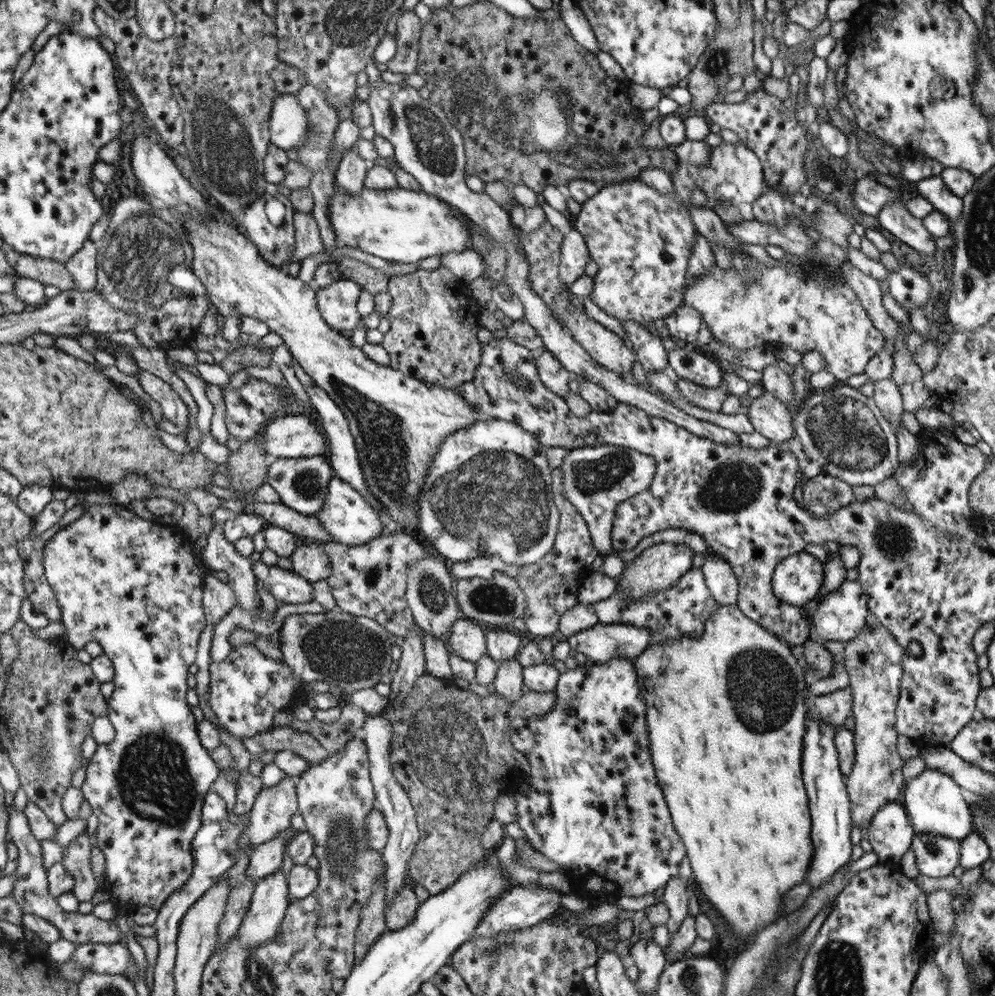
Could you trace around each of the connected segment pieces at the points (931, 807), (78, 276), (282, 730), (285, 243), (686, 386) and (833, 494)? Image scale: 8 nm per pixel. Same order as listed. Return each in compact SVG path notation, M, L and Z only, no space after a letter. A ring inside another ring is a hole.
M925 769L918 777L905 784L904 808L916 833L944 835L961 841L973 832L973 816L969 804L962 797L960 786L951 776L938 770Z
M90 239L65 262L68 272L75 278L75 288L78 292L90 292L98 285L98 262L96 258L96 244Z
M271 727L264 734L241 738L242 744L254 755L267 750L289 750L303 756L310 764L317 765L328 757L316 738L308 731L296 731L289 727Z
M278 193L273 197L264 195L258 198L238 216L241 230L272 266L286 269L291 262L296 245L294 213L295 208L287 196ZM270 200L277 200L286 207L284 222L280 226L274 226L266 214L266 203Z
M680 378L678 389L686 400L710 412L721 412L723 402L731 393L725 379L718 386L708 388Z
M814 476L803 485L802 500L809 512L822 518L856 500L853 487L833 476Z

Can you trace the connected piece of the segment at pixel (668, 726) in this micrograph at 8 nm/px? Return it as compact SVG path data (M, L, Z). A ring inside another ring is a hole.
M719 604L718 610L705 621L704 630L700 635L682 639L666 640L648 646L645 652L635 658L634 667L638 676L641 698L645 704L645 718L649 730L650 752L654 765L656 782L663 790L671 817L684 843L692 874L704 896L718 910L724 921L736 938L750 938L765 925L776 922L780 911L783 910L783 896L797 884L804 882L813 859L813 844L810 838L810 810L808 796L802 782L802 749L803 736L806 732L806 699L808 697L808 680L804 668L794 657L790 646L781 644L782 639L774 636L758 622L744 616L736 604Z

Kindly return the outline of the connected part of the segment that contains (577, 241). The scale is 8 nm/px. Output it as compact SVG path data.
M573 229L564 236L559 260L559 279L570 286L579 276L584 275L584 267L591 259L584 237Z

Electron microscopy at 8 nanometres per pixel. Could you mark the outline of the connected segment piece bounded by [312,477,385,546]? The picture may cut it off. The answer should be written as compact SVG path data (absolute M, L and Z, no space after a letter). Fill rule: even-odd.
M333 477L329 482L329 493L322 510L312 516L318 518L332 535L332 542L348 546L368 544L383 534L385 529L379 514L367 498L359 490L353 489L351 483L338 477Z

